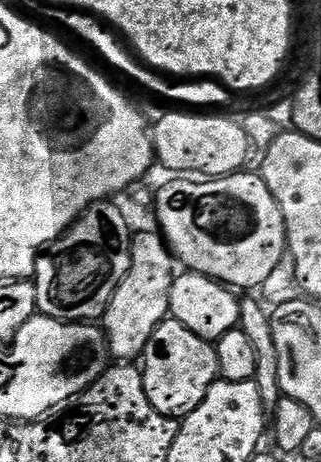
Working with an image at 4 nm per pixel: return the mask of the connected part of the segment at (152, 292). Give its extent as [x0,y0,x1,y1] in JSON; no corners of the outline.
[103,230,175,361]

